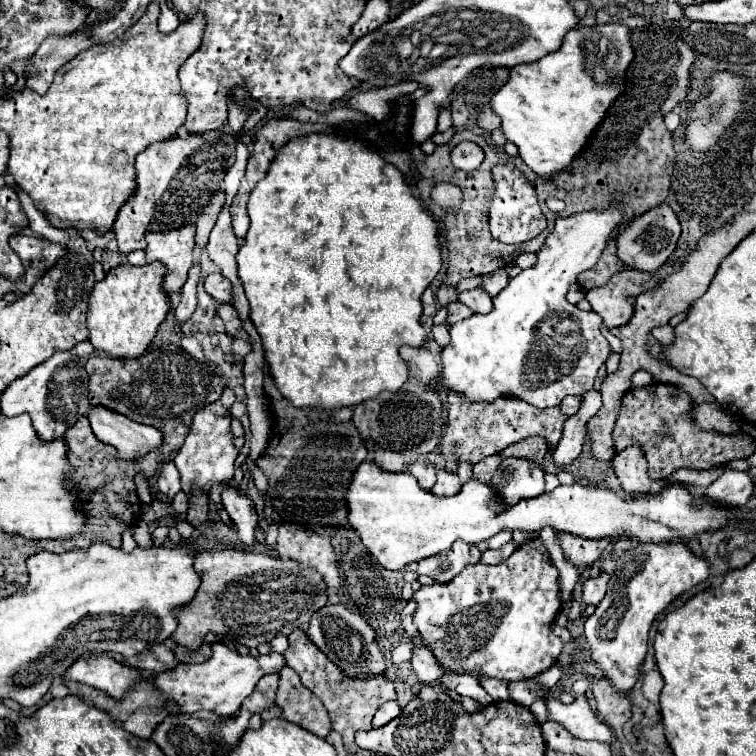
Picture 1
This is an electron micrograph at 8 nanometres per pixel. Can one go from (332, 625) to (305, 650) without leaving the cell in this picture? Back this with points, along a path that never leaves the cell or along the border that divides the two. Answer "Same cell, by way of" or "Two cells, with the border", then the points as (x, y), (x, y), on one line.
Two cells, with the border (305, 631), (305, 635), (336, 666), (339, 666), (345, 672), (345, 675), (364, 679), (371, 678), (373, 675), (379, 676), (383, 674)

